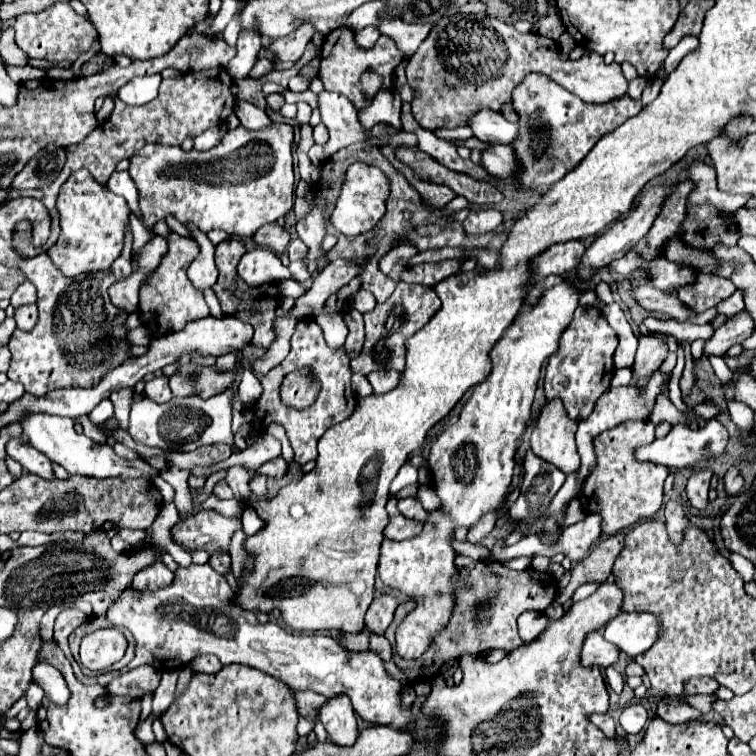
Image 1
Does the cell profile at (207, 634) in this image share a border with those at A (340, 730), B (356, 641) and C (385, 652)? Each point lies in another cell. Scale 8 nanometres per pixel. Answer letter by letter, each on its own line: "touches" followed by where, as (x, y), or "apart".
A: touches (349, 700)
B: touches (349, 649)
C: touches (376, 654)

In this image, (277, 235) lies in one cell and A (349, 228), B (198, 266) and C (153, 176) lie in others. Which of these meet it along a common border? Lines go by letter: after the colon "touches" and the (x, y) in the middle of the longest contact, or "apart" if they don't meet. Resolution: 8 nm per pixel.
A: apart
B: apart
C: touches (262, 226)

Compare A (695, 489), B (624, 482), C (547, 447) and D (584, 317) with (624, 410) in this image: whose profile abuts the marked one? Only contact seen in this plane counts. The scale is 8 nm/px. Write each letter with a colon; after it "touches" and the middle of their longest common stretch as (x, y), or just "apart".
A: apart
B: touches (629, 420)
C: touches (574, 436)
D: touches (594, 405)

